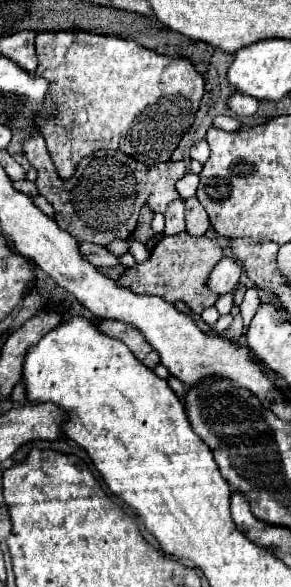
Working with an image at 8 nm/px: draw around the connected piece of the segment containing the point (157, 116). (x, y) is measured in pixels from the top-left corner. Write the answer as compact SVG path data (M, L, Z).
M39 32L35 44L39 56L35 76L49 80L49 98L57 104L55 120L45 118L37 124L61 178L71 178L79 160L101 148L121 150L147 166L171 160L173 150L191 128L205 92L203 74L187 58L163 56L131 40L89 32Z

